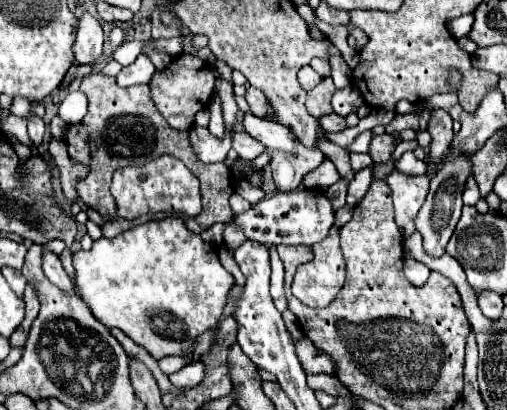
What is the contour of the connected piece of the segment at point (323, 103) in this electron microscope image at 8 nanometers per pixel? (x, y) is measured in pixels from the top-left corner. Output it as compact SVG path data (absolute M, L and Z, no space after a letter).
M322 78L322 82L312 88L308 92L308 98L306 98L306 108L308 112L314 116L314 118L320 118L324 114L330 114L332 112L332 106L330 106L330 100L332 100L332 94L336 92L336 86L332 82L332 78Z

